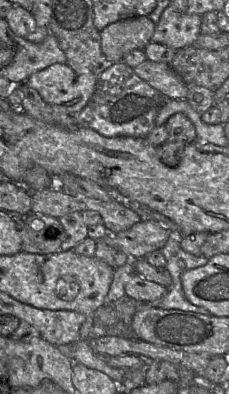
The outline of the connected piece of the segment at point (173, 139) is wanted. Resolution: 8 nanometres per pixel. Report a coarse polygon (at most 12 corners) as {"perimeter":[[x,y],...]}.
{"perimeter":[[184,113],[172,115],[160,158],[176,167],[196,128]]}

